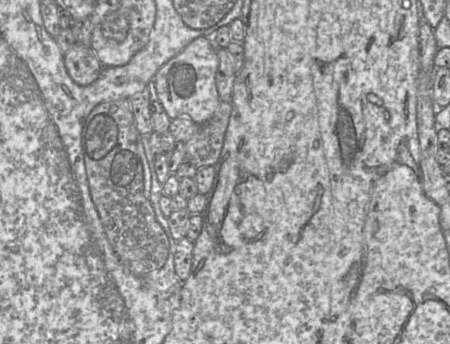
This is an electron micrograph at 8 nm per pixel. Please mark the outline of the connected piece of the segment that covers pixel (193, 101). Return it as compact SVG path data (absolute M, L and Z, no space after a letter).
M198 37L180 53L165 63L156 73L153 83L156 95L169 118L187 117L196 124L210 120L220 103L216 86L219 67L217 46L206 37Z

